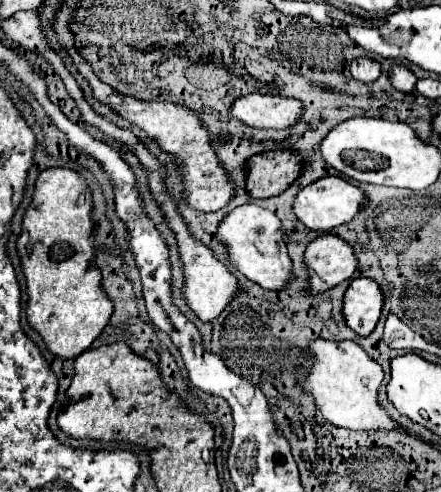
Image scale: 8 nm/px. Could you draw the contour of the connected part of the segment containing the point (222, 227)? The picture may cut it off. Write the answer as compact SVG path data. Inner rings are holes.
M253 203L239 205L227 217L219 221L215 239L225 247L227 257L237 267L237 271L241 271L249 281L265 289L285 287L289 273L291 273L291 259L287 255L287 247L285 247L283 233L281 233L281 223L275 213L261 209Z

